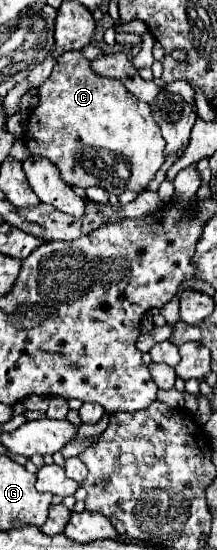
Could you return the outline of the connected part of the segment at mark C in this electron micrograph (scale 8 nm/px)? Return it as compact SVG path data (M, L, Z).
M67 51L55 63L49 79L39 87L39 105L29 113L29 129L25 145L35 157L49 159L57 169L61 179L71 187L91 187L99 185L107 193L121 195L123 191L143 191L155 173L161 169L165 157L165 141L151 117L147 103L139 101L121 81L105 79L89 69L89 61L79 51Z

